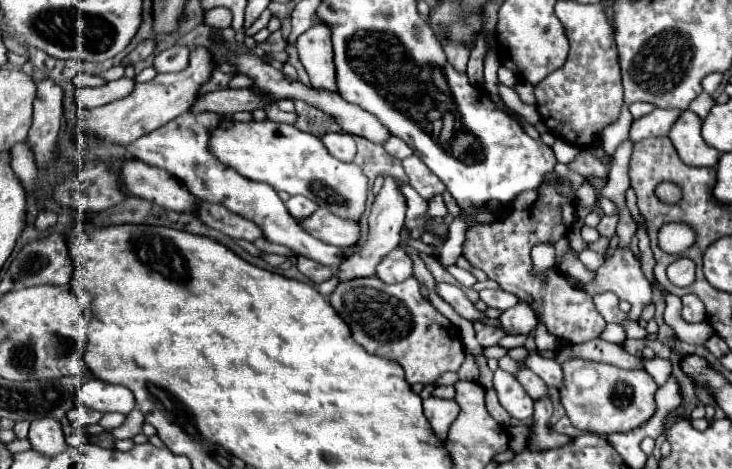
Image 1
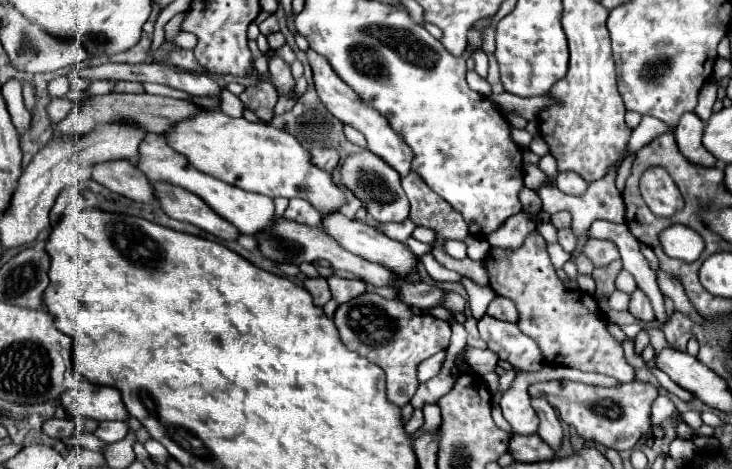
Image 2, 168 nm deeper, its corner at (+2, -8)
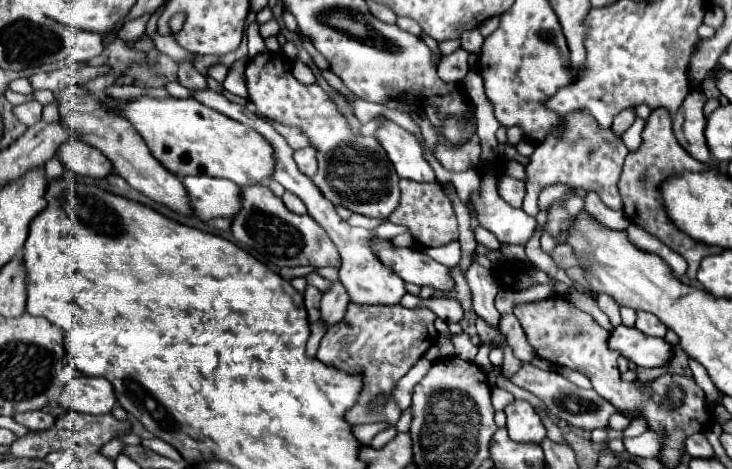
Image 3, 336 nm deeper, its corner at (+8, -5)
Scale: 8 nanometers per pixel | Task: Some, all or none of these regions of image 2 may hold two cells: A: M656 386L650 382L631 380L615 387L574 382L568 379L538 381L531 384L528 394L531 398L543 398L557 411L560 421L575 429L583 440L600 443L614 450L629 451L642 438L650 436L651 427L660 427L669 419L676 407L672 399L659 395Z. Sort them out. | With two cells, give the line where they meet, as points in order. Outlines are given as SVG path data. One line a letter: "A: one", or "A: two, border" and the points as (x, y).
A: two, border (659, 395), (650, 406), (649, 421), (651, 426)

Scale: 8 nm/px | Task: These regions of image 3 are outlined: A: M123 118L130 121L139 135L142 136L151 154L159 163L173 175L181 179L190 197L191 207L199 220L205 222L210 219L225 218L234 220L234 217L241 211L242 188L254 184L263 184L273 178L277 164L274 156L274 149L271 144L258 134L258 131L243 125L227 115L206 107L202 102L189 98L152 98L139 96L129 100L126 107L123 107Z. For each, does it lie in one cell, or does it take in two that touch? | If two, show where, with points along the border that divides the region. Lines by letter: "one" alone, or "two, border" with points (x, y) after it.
A: two, border (181, 179), (185, 175), (203, 174), (228, 178), (240, 187)

